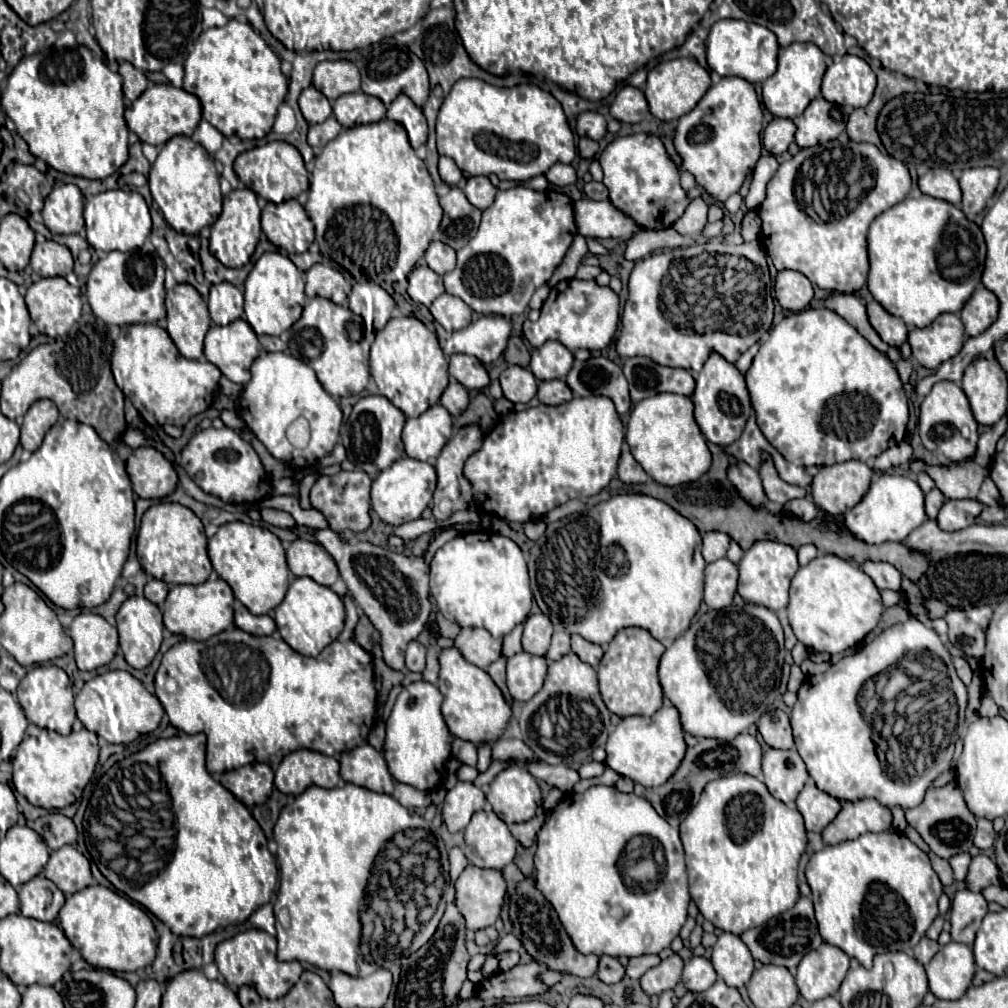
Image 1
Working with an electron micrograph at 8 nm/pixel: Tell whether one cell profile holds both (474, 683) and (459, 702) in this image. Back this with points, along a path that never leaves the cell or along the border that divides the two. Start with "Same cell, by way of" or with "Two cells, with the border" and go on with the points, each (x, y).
Same cell, by way of (473, 697)

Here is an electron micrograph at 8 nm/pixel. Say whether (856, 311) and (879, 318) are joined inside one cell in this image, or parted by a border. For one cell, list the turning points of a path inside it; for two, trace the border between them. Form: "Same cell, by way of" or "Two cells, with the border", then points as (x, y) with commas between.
Two cells, with the border (865, 300), (868, 320), (870, 321), (872, 328), (874, 328), (874, 330), (878, 333), (878, 336), (880, 336), (880, 338), (888, 346), (899, 348)

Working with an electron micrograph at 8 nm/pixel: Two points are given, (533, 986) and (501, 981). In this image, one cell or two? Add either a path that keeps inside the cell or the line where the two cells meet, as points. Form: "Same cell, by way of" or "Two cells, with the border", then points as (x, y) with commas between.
Same cell, by way of (516, 986)

